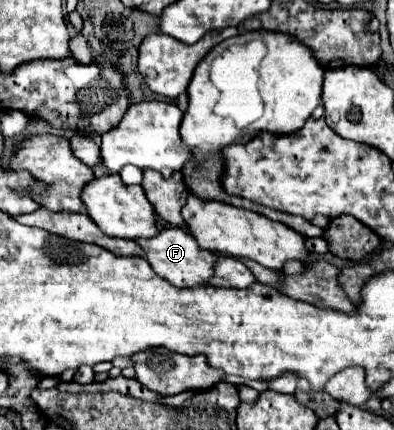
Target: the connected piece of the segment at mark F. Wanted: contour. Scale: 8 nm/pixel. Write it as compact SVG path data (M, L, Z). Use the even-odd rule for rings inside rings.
M167 227L163 231L159 231L155 237L135 239L135 243L145 251L145 259L149 261L153 271L157 275L161 275L163 279L167 279L169 283L173 283L177 287L195 287L195 285L207 285L209 283L213 263L217 257L213 253L201 249L197 245L197 241L187 231L183 231L179 227Z

